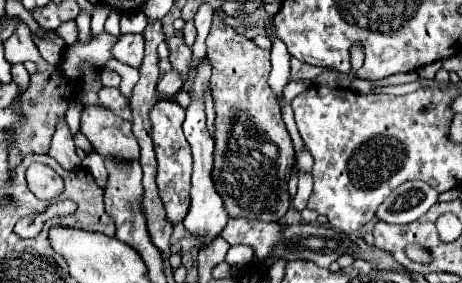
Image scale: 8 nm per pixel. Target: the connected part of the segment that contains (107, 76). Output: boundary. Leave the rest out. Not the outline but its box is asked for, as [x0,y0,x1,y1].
[100,69,121,87]

